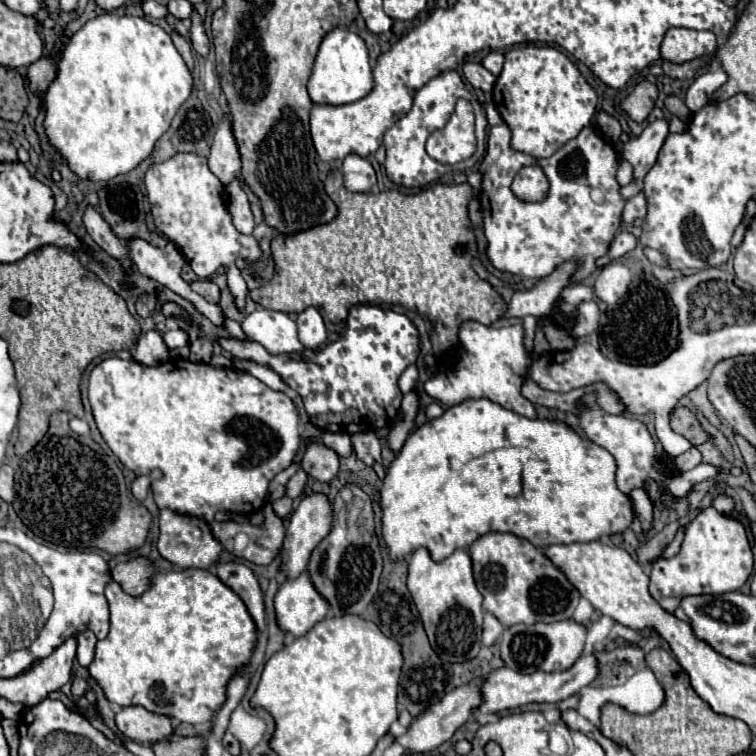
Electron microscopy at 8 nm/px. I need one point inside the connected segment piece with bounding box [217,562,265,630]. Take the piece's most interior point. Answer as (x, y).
(238, 577)

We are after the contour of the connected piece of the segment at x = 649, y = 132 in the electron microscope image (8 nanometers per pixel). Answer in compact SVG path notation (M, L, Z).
M661 118L651 122L641 136L631 138L621 144L621 156L633 166L633 180L627 186L621 186L621 198L629 200L643 190L643 178L653 168L665 138L669 136L669 120Z

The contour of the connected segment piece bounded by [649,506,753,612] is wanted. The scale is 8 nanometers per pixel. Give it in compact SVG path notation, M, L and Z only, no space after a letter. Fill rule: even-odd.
M713 506L699 510L687 526L681 552L673 558L655 558L651 568L649 592L667 610L675 612L685 596L725 594L739 590L753 572L753 552L743 524L731 516L717 512Z

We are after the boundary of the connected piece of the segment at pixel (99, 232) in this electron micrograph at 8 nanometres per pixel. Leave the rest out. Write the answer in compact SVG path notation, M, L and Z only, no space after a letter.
M87 204L85 214L83 214L83 224L85 224L89 236L91 236L107 254L119 258L125 268L131 266L131 258L127 256L125 242L119 240L119 238L113 234L111 226L109 226L109 224L105 222L105 218L95 210L95 206Z

